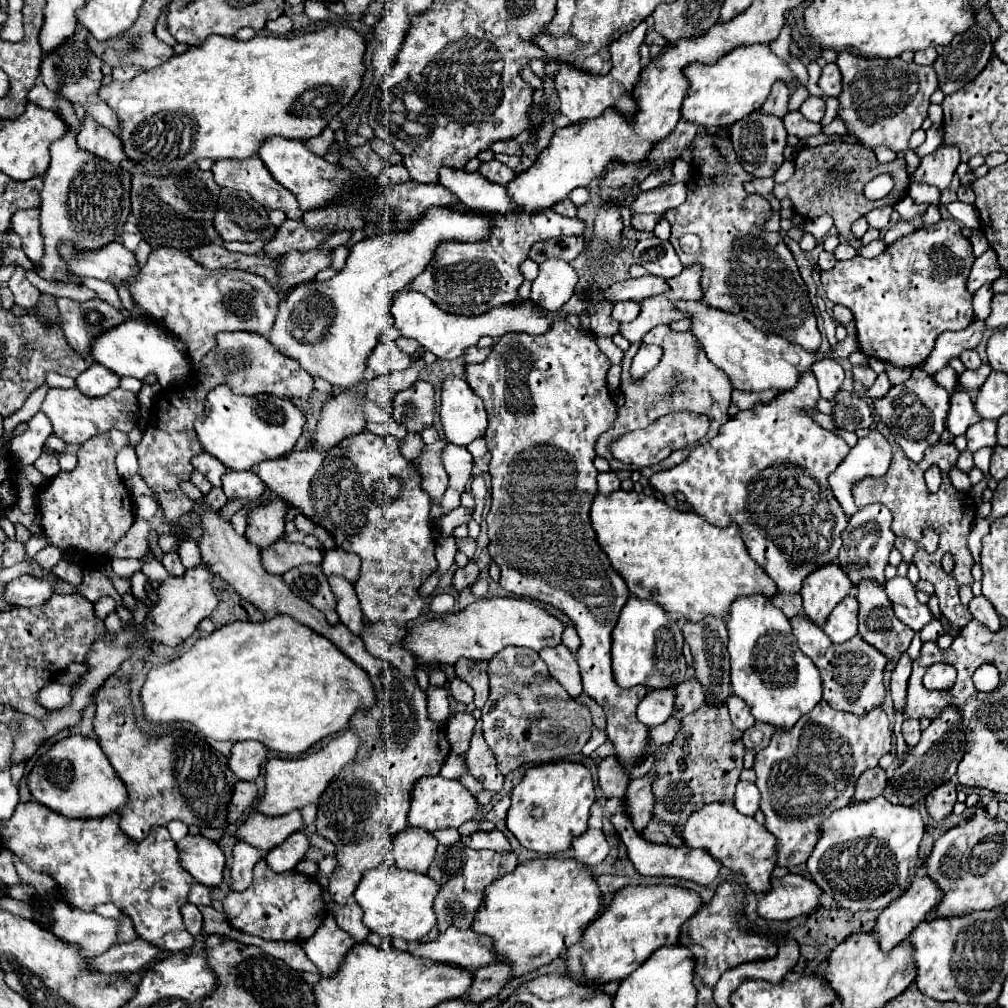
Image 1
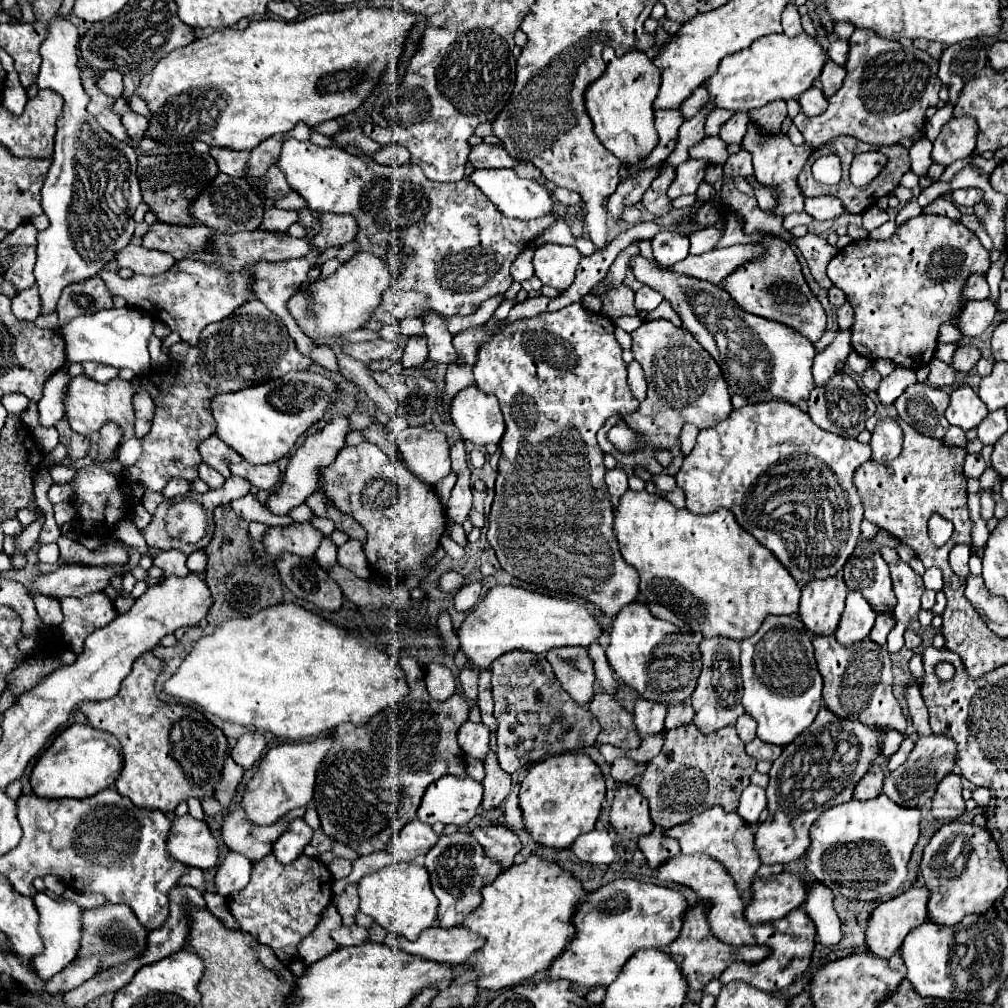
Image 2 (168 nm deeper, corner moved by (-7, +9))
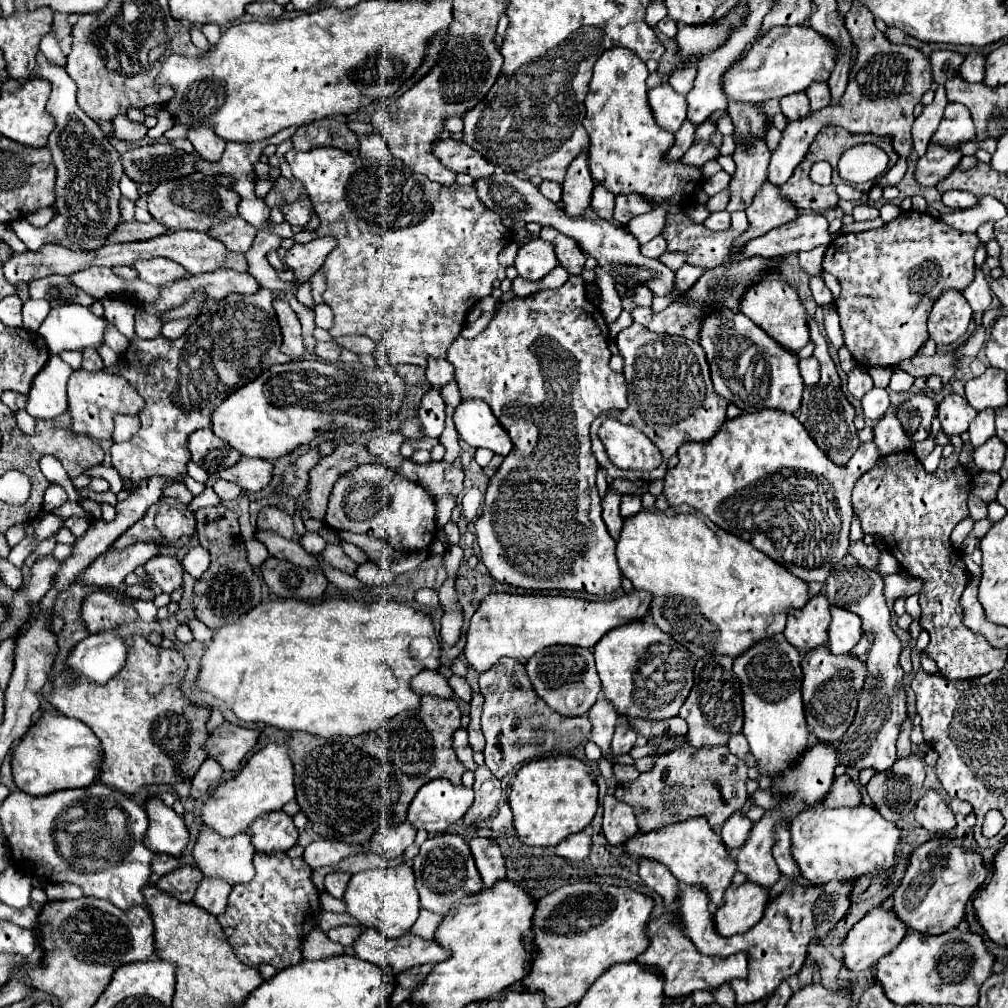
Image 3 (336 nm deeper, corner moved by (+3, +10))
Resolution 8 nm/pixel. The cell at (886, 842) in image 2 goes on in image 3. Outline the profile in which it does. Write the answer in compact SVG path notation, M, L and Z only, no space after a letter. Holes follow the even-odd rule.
M873 806L855 808L809 808L797 814L789 826L791 852L801 868L801 876L811 884L825 884L829 880L857 880L865 874L885 874L895 866L901 830L885 820Z

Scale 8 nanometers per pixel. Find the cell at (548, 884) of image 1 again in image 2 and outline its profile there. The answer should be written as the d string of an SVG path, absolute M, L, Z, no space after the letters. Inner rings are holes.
M527 857L525 863L499 873L491 885L483 887L479 907L463 921L465 929L485 939L483 947L465 961L477 973L477 987L483 991L499 991L545 971L573 939L575 927L571 925L571 917L577 901L585 895L587 891L579 879L571 877L557 863L539 857Z

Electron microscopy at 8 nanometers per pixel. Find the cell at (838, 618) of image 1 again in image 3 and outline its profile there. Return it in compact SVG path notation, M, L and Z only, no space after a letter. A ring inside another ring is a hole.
M831 606L831 626L829 626L829 650L833 654L849 654L853 646L859 642L861 618L845 608Z

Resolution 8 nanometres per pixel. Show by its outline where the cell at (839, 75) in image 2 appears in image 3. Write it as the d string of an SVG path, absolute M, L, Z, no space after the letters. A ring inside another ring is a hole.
M821 80L813 82L813 84L805 90L805 94L807 94L809 100L811 100L811 110L825 108L825 106L829 106L829 102L831 102L829 84L827 84L827 82L821 82Z

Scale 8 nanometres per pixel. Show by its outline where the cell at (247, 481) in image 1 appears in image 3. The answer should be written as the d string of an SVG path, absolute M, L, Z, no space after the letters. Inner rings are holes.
M241 458L235 466L221 470L219 476L223 480L235 482L243 490L257 492L257 490L263 490L271 482L271 472L273 472L273 464L267 460Z

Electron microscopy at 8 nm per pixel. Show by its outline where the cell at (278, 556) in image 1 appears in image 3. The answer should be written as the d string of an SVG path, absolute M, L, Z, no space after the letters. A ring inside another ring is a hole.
M263 508L257 518L257 528L261 532L275 532L287 540L299 540L293 526L293 516L279 508Z

